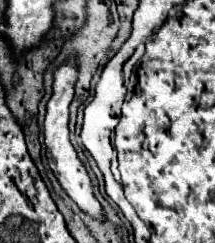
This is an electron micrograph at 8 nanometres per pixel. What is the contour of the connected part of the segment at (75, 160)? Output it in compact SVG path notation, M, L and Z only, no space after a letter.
M70 58L66 64L58 66L54 72L54 94L48 100L46 106L46 120L44 120L44 144L46 144L46 156L48 156L48 166L54 172L54 176L58 178L60 186L66 190L66 194L78 204L78 208L88 214L94 220L104 220L104 208L102 204L96 200L94 190L92 190L92 180L84 168L84 164L80 162L74 146L70 144L68 138L68 106L74 94L74 82L76 82L76 60Z

